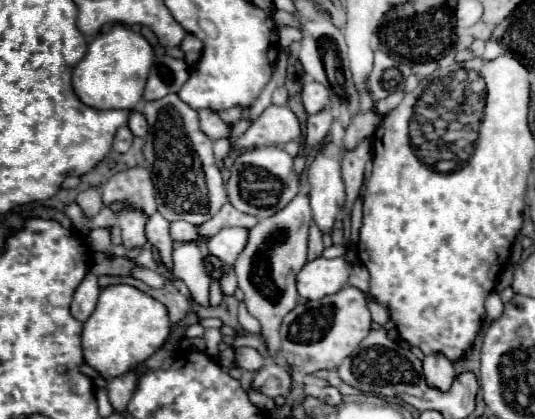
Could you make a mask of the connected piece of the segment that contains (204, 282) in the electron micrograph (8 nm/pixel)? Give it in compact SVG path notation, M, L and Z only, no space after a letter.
M184 244L174 250L172 260L174 260L174 274L188 286L192 298L208 306L208 272L204 268L204 256L206 256L204 246L194 246L194 244Z

